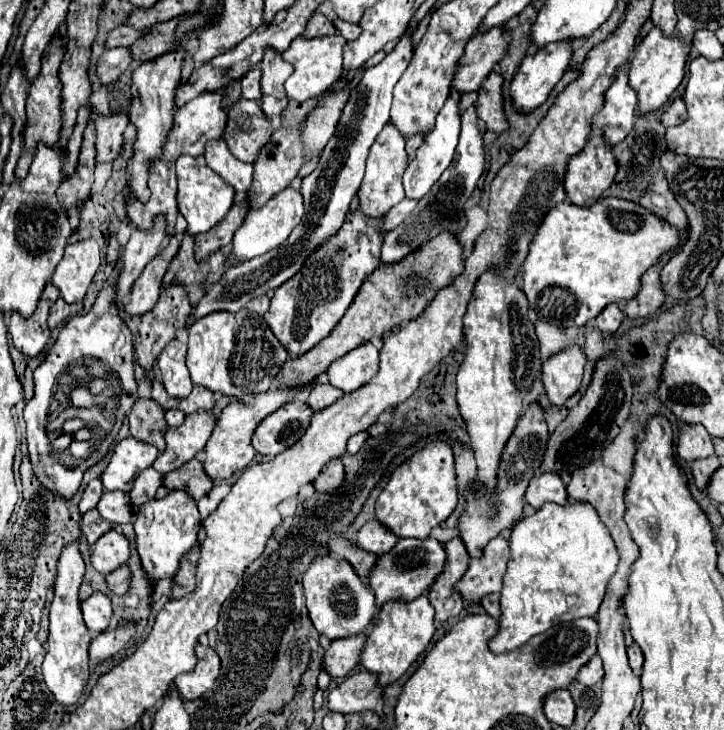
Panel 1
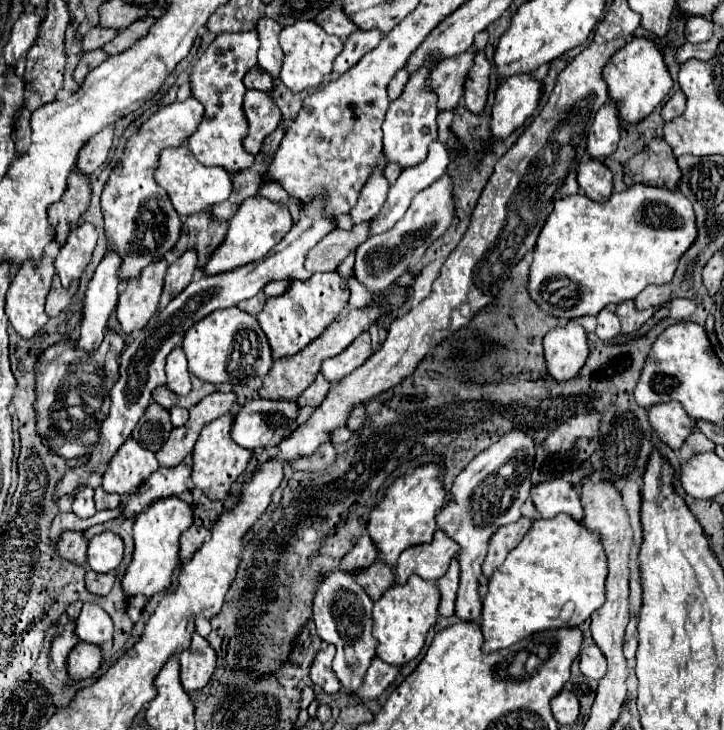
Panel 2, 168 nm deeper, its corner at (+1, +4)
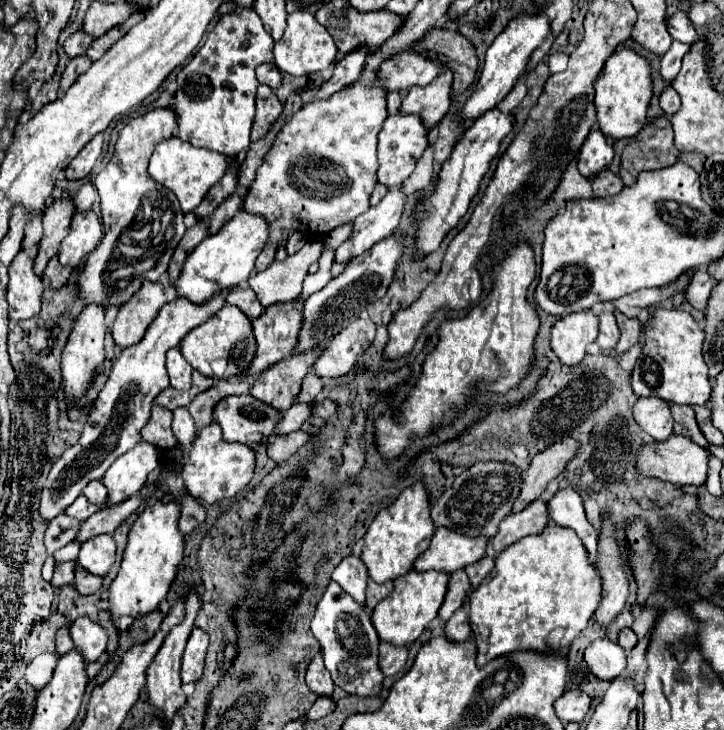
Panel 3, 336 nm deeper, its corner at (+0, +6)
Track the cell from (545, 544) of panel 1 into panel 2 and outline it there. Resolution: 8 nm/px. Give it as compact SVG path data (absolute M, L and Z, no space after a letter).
M557 514L555 518L537 518L533 520L529 532L523 536L521 544L511 550L489 580L489 592L483 600L483 650L495 652L501 648L509 648L515 642L549 628L561 626L579 626L587 620L599 606L603 606L605 598L605 578L607 578L607 554L603 550L601 536L595 530L587 530L581 520L575 520L567 514Z

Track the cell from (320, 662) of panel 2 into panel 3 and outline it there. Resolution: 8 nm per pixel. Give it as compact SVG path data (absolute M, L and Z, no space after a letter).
M316 654L314 660L312 660L312 664L308 666L306 684L308 684L308 688L310 688L316 696L332 696L334 684L332 684L332 678L328 676L328 670L324 668L322 654Z

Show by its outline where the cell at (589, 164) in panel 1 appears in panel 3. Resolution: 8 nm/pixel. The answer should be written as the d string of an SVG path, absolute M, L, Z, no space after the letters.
M604 170L600 172L600 176L596 176L596 180L592 180L592 188L594 188L594 196L612 196L624 188L624 182L618 174Z

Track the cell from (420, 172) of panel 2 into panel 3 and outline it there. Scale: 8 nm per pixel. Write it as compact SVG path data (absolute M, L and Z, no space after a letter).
M396 188L396 192L388 192L380 200L380 204L376 204L368 212L360 214L354 222L350 238L336 248L334 262L346 264L348 260L364 254L376 242L386 238L400 222L400 216L404 210L404 200L406 200L406 196L402 194L400 188Z

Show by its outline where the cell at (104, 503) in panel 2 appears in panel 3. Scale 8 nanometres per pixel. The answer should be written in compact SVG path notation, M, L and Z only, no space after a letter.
M92 480L84 490L82 490L82 494L88 498L88 502L92 502L92 504L102 504L104 500L106 500L106 488L104 488L104 484L100 482L100 480Z

